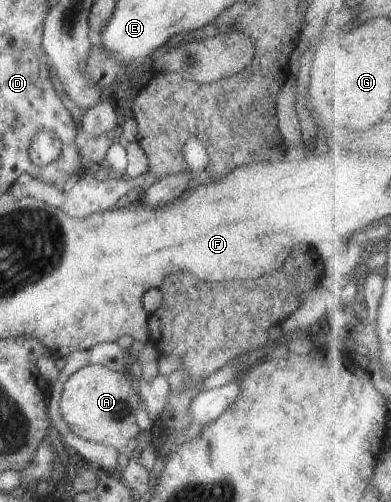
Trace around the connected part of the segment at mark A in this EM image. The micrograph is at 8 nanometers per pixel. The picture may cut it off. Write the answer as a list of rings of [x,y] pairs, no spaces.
[[[86,364],[77,371],[72,373],[69,378],[63,383],[62,389],[59,389],[61,398],[59,399],[59,410],[62,419],[70,428],[70,431],[79,438],[90,440],[96,443],[101,443],[107,446],[115,447],[117,450],[123,447],[135,438],[140,429],[136,424],[136,411],[141,405],[143,407],[140,396],[136,390],[137,387],[132,387],[131,381],[124,375],[123,372],[115,372],[100,364]]]

